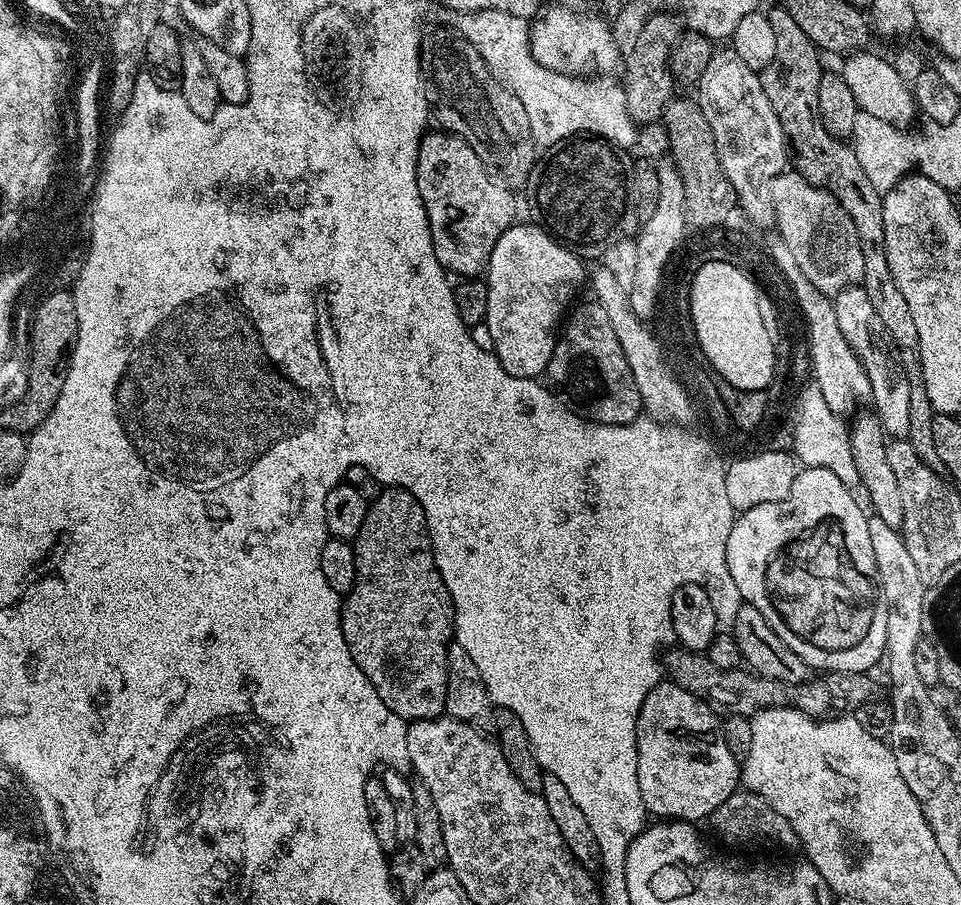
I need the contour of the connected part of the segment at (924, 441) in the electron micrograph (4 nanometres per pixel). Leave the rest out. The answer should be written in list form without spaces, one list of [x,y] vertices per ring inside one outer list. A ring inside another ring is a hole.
[[[784,7],[767,9],[766,15],[770,27],[774,29],[774,58],[770,61],[770,66],[766,66],[760,73],[762,90],[766,98],[770,98],[770,106],[774,106],[778,122],[782,122],[782,130],[794,157],[795,171],[802,173],[810,183],[834,194],[834,198],[838,198],[842,210],[850,214],[858,230],[864,271],[862,286],[866,294],[870,294],[870,303],[874,305],[874,311],[877,312],[882,326],[886,326],[889,341],[893,345],[896,343],[896,348],[900,351],[898,364],[910,386],[910,430],[906,438],[910,446],[914,446],[914,454],[918,454],[918,458],[922,458],[922,462],[926,462],[930,470],[943,473],[942,458],[938,458],[938,449],[934,446],[934,413],[930,398],[926,398],[926,382],[922,378],[918,330],[914,326],[914,318],[910,315],[910,305],[906,303],[902,290],[898,290],[898,282],[894,282],[886,258],[884,197],[878,190],[874,190],[870,178],[866,178],[866,170],[862,170],[862,162],[858,162],[855,147],[830,135],[822,124],[818,112],[818,84],[822,73],[820,49],[814,42],[810,42],[810,38],[806,38],[802,26],[798,26],[798,22],[790,18]]]

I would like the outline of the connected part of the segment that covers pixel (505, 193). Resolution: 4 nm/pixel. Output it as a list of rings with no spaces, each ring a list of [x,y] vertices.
[[[425,131],[424,137],[420,139],[416,181],[422,206],[426,206],[426,218],[430,222],[434,254],[438,254],[438,262],[453,277],[476,278],[487,273],[488,259],[498,238],[502,238],[504,231],[512,227],[517,219],[516,200],[512,197],[515,195],[513,189],[503,188],[498,182],[494,182],[494,178],[490,178],[490,174],[486,174],[486,166],[482,166],[478,154],[470,150],[464,139],[453,132],[432,131]]]

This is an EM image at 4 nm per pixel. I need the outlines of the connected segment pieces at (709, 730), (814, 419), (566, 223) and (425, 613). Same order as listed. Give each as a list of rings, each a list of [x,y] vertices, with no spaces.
[[[661,682],[646,694],[642,710],[638,714],[636,727],[636,749],[638,750],[638,790],[642,790],[642,802],[649,817],[660,820],[707,821],[730,794],[738,790],[742,780],[742,768],[730,754],[722,720],[712,707],[702,702],[690,690],[671,682]]]
[[[815,382],[809,383],[808,386],[809,388],[798,392],[794,407],[795,424],[791,430],[793,445],[798,446],[798,452],[800,448],[799,463],[805,468],[830,470],[830,474],[842,478],[846,487],[855,489],[860,479],[858,470],[854,470],[854,454],[850,454],[849,427],[841,417],[834,414],[834,410],[830,410],[826,398],[822,398],[822,390]]]
[[[569,138],[547,145],[528,175],[526,193],[532,207],[531,219],[581,258],[603,257],[614,242],[635,237],[638,232],[637,189],[634,187],[634,160],[628,155],[627,151],[599,138]]]
[[[385,487],[376,501],[369,503],[366,522],[362,522],[362,530],[358,530],[354,541],[356,549],[356,581],[350,591],[343,597],[340,606],[340,629],[346,638],[346,646],[358,662],[362,674],[370,678],[374,690],[378,690],[378,698],[398,714],[406,722],[414,720],[433,720],[436,716],[445,715],[444,703],[448,697],[448,646],[453,643],[456,626],[456,608],[452,605],[450,590],[446,590],[446,582],[442,582],[442,574],[436,565],[432,549],[433,533],[430,531],[430,517],[424,507],[405,488]]]

